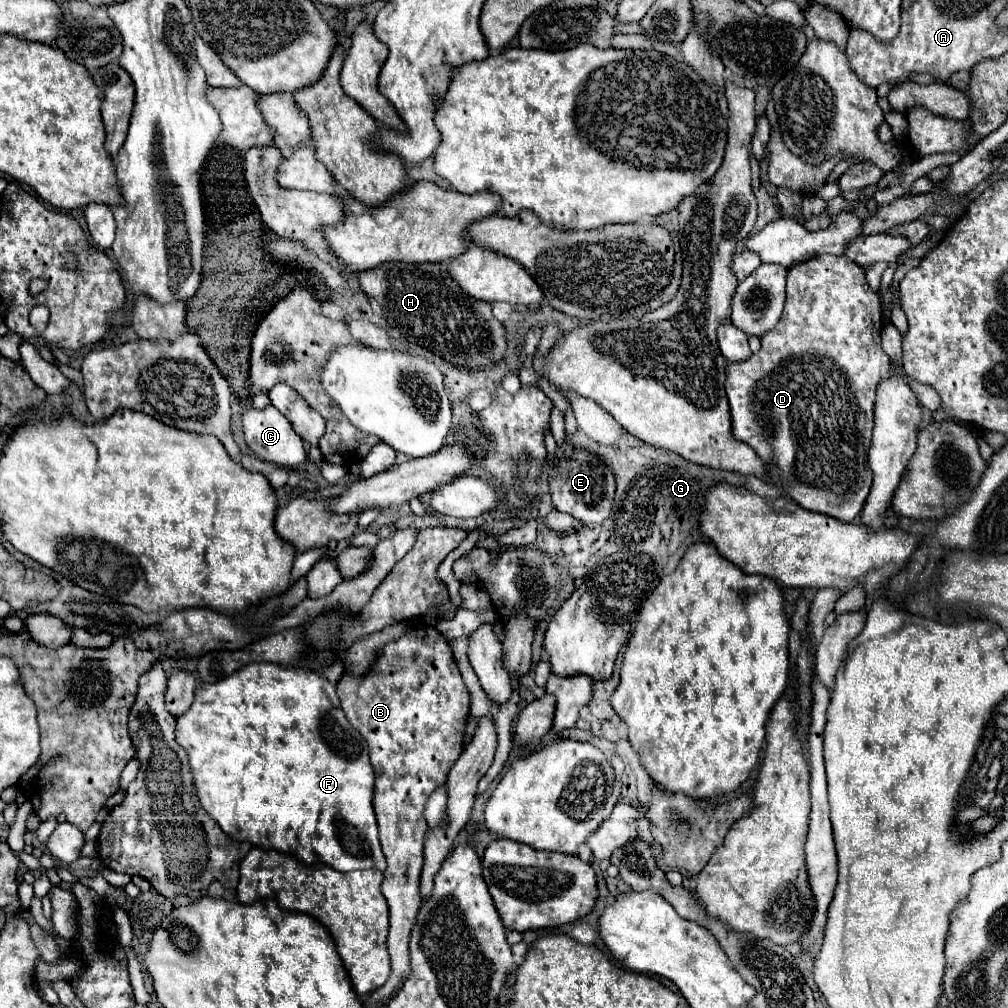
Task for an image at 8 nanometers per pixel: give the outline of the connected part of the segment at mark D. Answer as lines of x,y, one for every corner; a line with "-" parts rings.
815,256
811,260
805,260
801,264
795,264
789,268
787,274
787,300
781,314
781,320
777,326
761,336
761,350
757,354
751,354
747,360
741,362
727,362
727,380
725,390
731,406
731,432
735,440
749,444
759,458
763,460
763,466
767,470
767,478
781,488
787,496
791,496
799,506
827,514
833,518
839,518
843,522
853,522
857,514
863,508
863,502
867,500
869,488
871,488
871,470
867,468
867,452
871,448
871,430
873,430
873,404
875,404
875,384
887,376
889,372
889,356
881,348
881,302
879,294
873,292
867,284
865,270
859,268
855,262
847,260
847,256

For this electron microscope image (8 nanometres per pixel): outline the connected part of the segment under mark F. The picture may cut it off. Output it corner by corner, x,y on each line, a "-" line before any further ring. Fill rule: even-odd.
251,662
215,684
199,684
191,708
185,714
177,716
175,740
185,748
189,756
193,784
195,784
201,806
221,826
221,830
227,836
235,840
251,842
261,848
275,848
285,854
291,852
299,856
303,864
313,864
315,858
319,858
321,862
325,862
327,866
339,872
353,872
353,870
367,870
367,868
377,868
385,872
387,862
381,852
377,820
373,812
373,766
369,762
367,742
345,718
335,686
325,676
311,672
303,666
279,666
279,664
267,664
267,662

